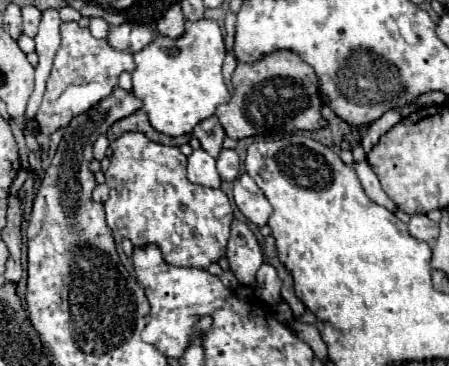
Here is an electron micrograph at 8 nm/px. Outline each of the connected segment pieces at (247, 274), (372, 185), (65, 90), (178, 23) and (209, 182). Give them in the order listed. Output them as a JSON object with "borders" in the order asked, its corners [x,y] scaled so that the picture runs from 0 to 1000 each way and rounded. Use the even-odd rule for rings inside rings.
{"borders":[[[[530,598],[517,604],[517,642],[508,658],[503,702],[512,713],[512,735],[521,740],[526,762],[539,779],[566,779],[570,746],[588,719],[584,686],[557,620]]],[[[797,440],[797,445],[788,445],[784,456],[793,462],[793,478],[797,478],[797,489],[802,489],[815,533],[820,533],[829,549],[837,549],[842,560],[851,560],[851,566],[860,566],[864,577],[878,582],[878,577],[882,577],[882,560],[878,560],[873,544],[851,522],[846,495],[842,495],[837,473],[829,467],[829,456],[820,451],[820,440]]],[[[138,63],[138,117],[134,117],[134,134],[120,156],[120,183],[116,183],[116,199],[102,221],[102,254],[98,254],[98,270],[94,270],[94,287],[80,309],[80,331],[85,331],[85,352],[94,369],[116,369],[125,352],[134,347],[151,347],[151,336],[192,309],[200,292],[209,292],[214,281],[223,281],[227,270],[236,270],[263,232],[263,210],[267,199],[276,194],[298,194],[298,156],[290,145],[276,145],[276,139],[263,139],[254,134],[236,107],[209,107],[200,96],[196,79],[183,79],[174,63]]],[[[388,8],[379,14],[379,25],[365,36],[365,46],[347,63],[347,85],[356,96],[370,96],[370,101],[401,101],[401,90],[410,90],[410,41],[401,30],[401,14]]],[[[441,407],[419,429],[419,489],[454,511],[490,511],[481,440],[454,407]]]]}

